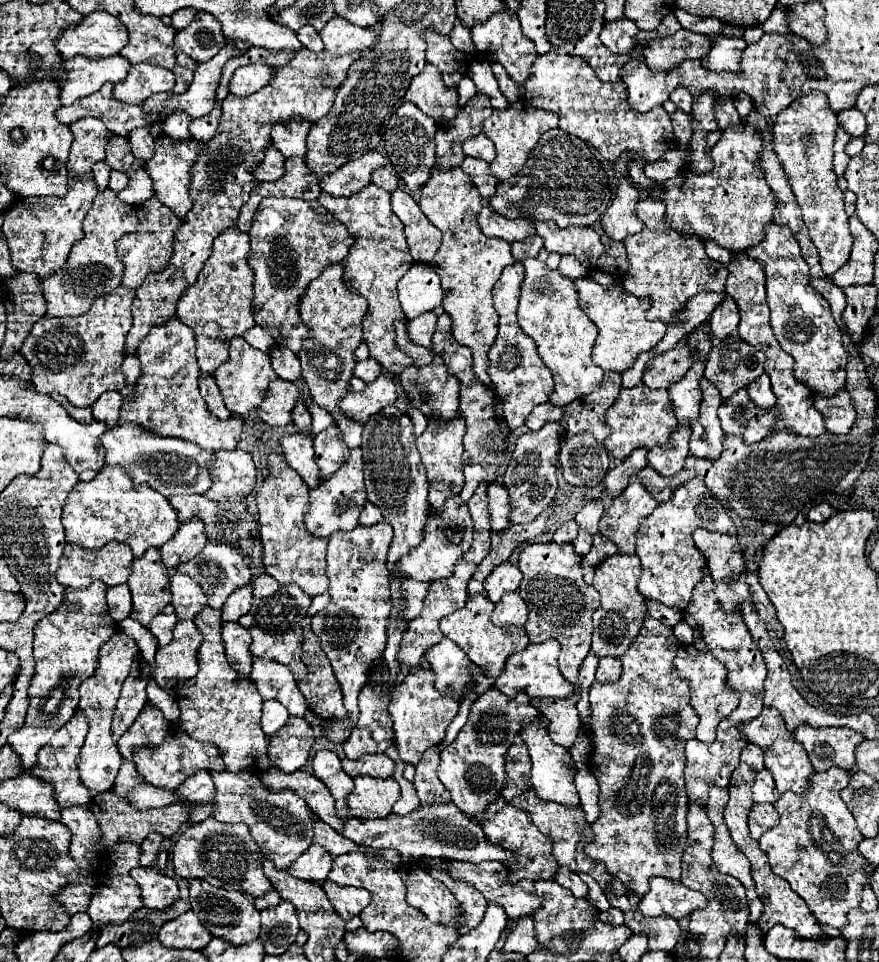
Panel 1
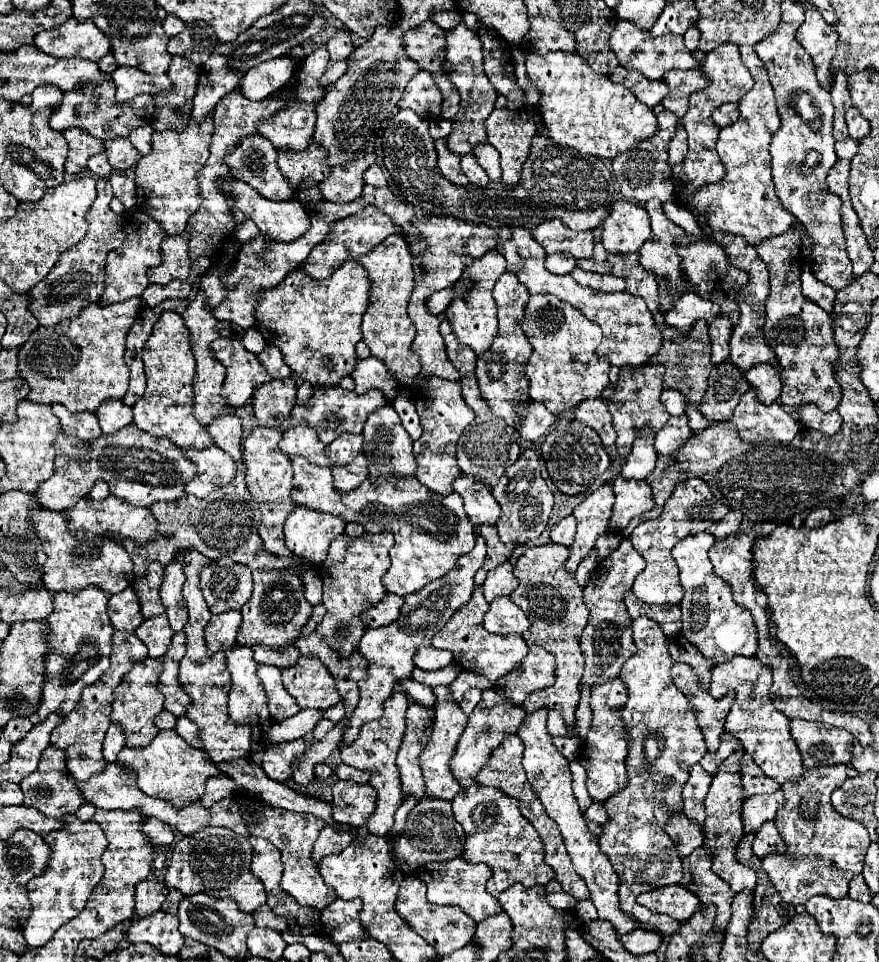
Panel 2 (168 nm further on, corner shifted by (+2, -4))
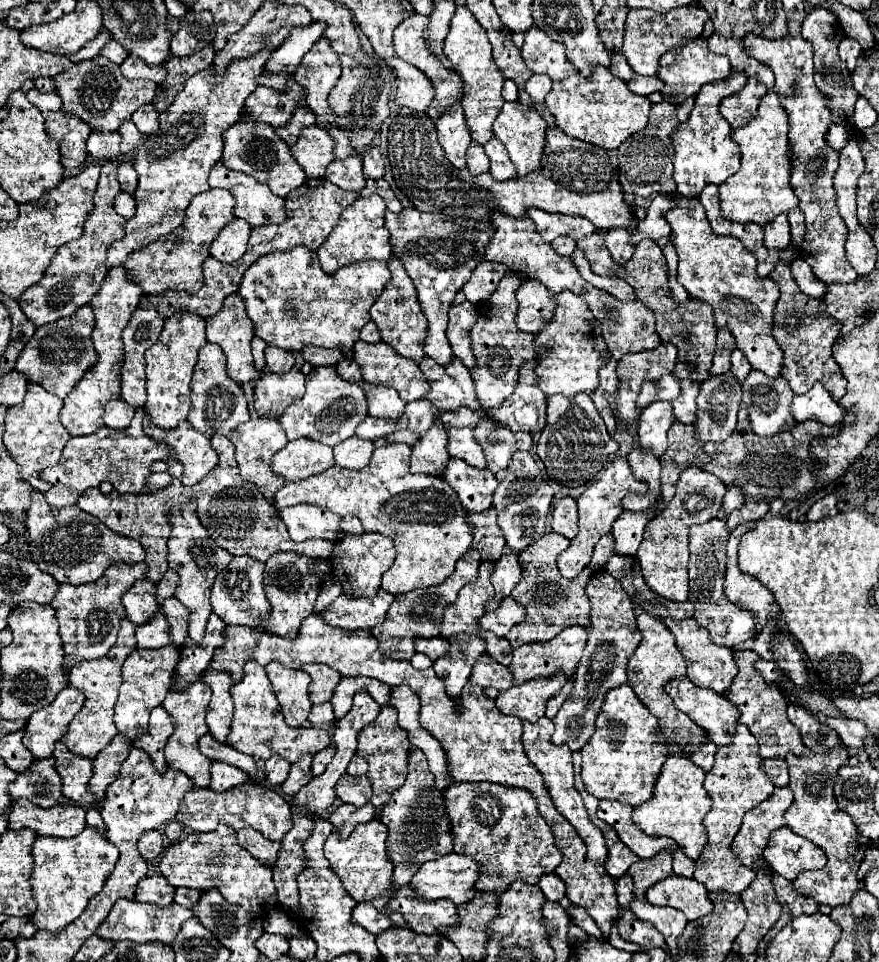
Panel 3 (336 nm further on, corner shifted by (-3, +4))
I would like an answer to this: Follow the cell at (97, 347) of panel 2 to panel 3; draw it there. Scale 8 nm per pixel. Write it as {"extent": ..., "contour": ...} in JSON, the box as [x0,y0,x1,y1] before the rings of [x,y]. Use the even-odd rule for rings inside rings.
{"extent":[16,306,96,398],"contour":[[[82,306],[70,318],[62,318],[54,324],[36,328],[34,336],[26,342],[22,354],[16,360],[16,370],[22,372],[28,382],[36,382],[44,386],[50,394],[66,398],[74,388],[74,384],[96,362],[96,352],[92,348],[92,330],[94,330],[94,312],[90,306]]]}

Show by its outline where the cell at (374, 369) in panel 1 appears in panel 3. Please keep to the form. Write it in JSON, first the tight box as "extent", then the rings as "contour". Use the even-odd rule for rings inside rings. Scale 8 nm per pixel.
{"extent":[352,340,430,402],"contour":[[[358,340],[356,346],[354,346],[354,356],[352,356],[360,368],[362,368],[362,378],[370,384],[390,384],[398,390],[400,398],[404,402],[414,402],[414,400],[420,400],[424,398],[424,394],[428,392],[430,388],[430,382],[426,380],[426,376],[422,374],[422,370],[410,360],[410,358],[404,358],[400,356],[398,352],[392,350],[392,346],[388,346],[386,342],[376,342],[376,344],[368,344],[368,342],[362,342]]]}

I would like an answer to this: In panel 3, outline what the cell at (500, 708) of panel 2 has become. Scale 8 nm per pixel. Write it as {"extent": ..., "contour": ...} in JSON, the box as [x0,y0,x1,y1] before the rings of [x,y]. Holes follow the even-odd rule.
{"extent":[496,674,568,722],"contour":[[[558,674],[554,678],[530,680],[522,686],[514,686],[512,690],[500,692],[496,698],[496,708],[502,714],[536,722],[538,718],[544,716],[548,700],[554,698],[566,682],[568,682],[568,676],[564,674]]]}

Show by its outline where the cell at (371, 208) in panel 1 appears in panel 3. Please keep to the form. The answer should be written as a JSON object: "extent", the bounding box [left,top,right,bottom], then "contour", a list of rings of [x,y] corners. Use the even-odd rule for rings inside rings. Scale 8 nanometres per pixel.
{"extent":[370,258,426,364],"contour":[[[392,258],[388,262],[388,270],[390,270],[390,280],[384,288],[384,292],[380,294],[380,298],[374,302],[370,316],[372,320],[378,324],[378,330],[382,334],[382,340],[386,344],[390,344],[398,354],[414,360],[416,364],[420,364],[420,360],[426,356],[424,354],[424,340],[426,340],[426,316],[420,308],[420,302],[416,298],[416,288],[412,284],[412,278],[406,274],[406,270],[402,268],[402,262]]]}

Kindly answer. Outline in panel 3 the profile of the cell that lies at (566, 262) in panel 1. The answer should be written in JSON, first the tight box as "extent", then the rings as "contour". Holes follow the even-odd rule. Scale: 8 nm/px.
{"extent":[550,236,576,258],"contour":[[[562,236],[562,238],[556,238],[554,242],[550,242],[550,246],[554,248],[556,254],[568,258],[568,256],[576,250],[576,240],[574,240],[574,238],[566,238],[566,236]]]}

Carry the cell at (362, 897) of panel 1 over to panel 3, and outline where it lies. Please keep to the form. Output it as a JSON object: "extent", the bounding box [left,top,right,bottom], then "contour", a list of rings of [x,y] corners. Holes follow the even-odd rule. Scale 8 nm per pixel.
{"extent":[352,902,392,934],"contour":[[[360,902],[354,908],[352,918],[354,918],[356,924],[366,928],[370,934],[380,934],[380,932],[384,932],[384,930],[388,930],[392,926],[390,918],[386,918],[386,914],[378,912],[370,902]]]}

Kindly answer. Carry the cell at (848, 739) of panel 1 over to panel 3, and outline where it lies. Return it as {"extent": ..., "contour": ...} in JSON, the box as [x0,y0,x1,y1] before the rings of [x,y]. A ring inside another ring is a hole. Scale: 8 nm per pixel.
{"extent":[788,704,840,752],"contour":[[[790,704],[788,706],[788,718],[790,718],[792,724],[796,724],[800,728],[800,736],[810,750],[828,752],[828,750],[840,746],[838,734],[832,728],[828,728],[826,724],[820,724],[804,708],[798,708],[798,706]]]}

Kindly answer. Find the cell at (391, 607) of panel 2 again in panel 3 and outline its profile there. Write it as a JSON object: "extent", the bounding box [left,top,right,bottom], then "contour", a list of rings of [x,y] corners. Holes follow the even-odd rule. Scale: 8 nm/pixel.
{"extent":[322,590,394,630],"contour":[[[378,590],[378,594],[370,598],[346,598],[344,594],[336,598],[324,612],[322,618],[326,624],[342,630],[358,630],[358,628],[374,628],[386,620],[386,612],[392,604],[394,596],[386,590]]]}

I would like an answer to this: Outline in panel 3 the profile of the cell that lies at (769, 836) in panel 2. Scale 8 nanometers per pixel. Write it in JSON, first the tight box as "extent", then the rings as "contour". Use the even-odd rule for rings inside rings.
{"extent":[764,826,826,880],"contour":[[[786,826],[772,834],[772,840],[764,850],[764,860],[786,880],[794,880],[802,870],[818,870],[820,866],[826,866],[826,854],[810,840],[790,832]]]}

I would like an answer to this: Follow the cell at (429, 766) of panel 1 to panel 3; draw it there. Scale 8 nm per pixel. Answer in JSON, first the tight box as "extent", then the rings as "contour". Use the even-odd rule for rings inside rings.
{"extent":[432,634,484,700],"contour":[[[452,634],[448,636],[448,642],[450,650],[446,652],[446,656],[436,660],[432,668],[444,680],[448,696],[458,700],[462,686],[472,674],[474,662],[484,652],[484,642],[480,634]]]}

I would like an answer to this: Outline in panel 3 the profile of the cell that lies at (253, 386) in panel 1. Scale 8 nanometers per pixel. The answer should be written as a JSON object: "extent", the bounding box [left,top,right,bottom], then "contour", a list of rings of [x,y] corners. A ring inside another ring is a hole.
{"extent":[206,292,260,384],"contour":[[[238,292],[230,294],[226,298],[222,310],[216,316],[206,320],[206,338],[208,338],[208,342],[214,342],[224,350],[224,354],[228,358],[226,370],[228,370],[228,376],[232,380],[244,384],[244,382],[250,382],[250,380],[260,376],[260,372],[254,368],[254,360],[250,354],[250,342],[254,338],[254,324],[250,322],[250,318],[246,314],[246,306],[242,302],[242,296]]]}

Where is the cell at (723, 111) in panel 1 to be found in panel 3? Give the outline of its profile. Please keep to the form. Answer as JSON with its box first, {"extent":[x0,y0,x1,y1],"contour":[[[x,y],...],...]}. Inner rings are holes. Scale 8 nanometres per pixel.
{"extent":[720,78,768,128],"contour":[[[748,78],[744,88],[738,94],[726,96],[720,102],[720,112],[730,122],[732,128],[746,126],[746,122],[750,122],[750,118],[754,118],[760,98],[766,92],[768,92],[768,88],[762,82],[758,82],[756,78]]]}

